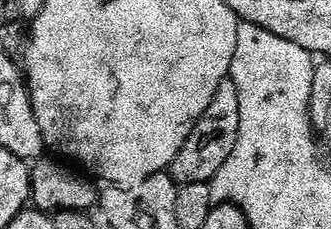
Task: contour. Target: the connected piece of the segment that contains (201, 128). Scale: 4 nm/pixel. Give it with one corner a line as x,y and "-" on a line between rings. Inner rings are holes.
227,80
220,84
216,96
212,96
212,104
208,104
208,112
200,116
196,128
188,136
180,156
168,171
175,182
187,186
210,182
228,164
228,156
232,156
232,148
236,148
236,136
240,136
240,96
233,82

